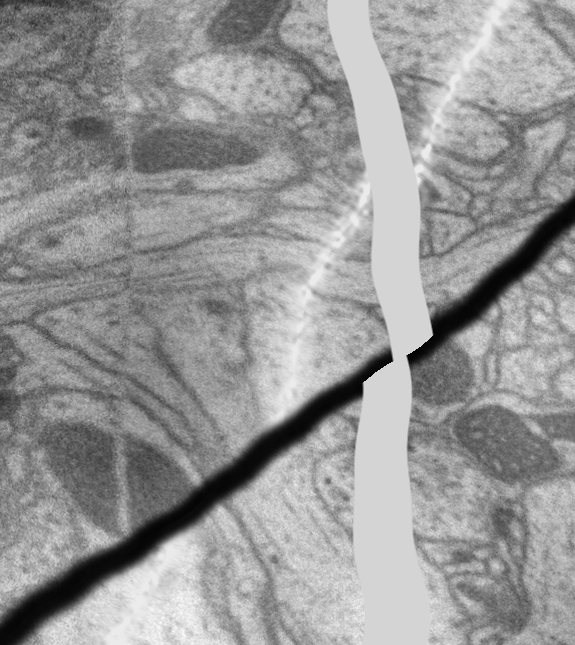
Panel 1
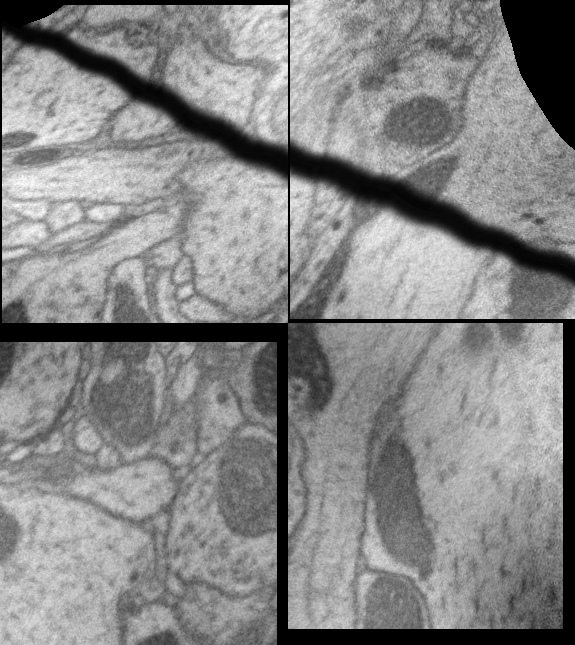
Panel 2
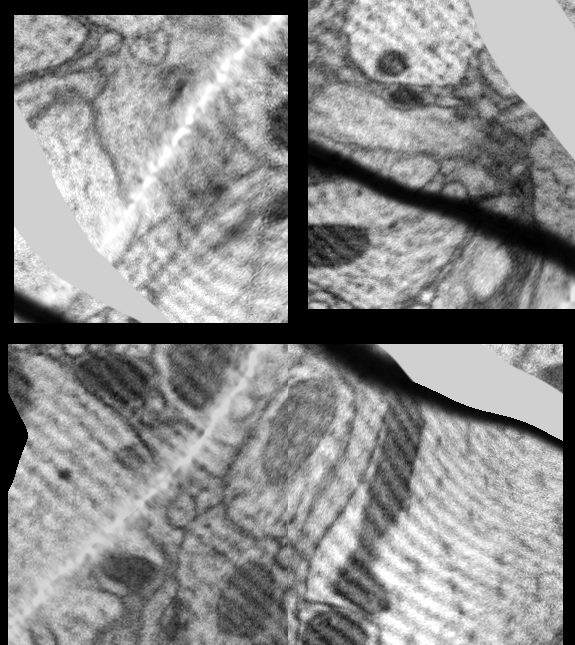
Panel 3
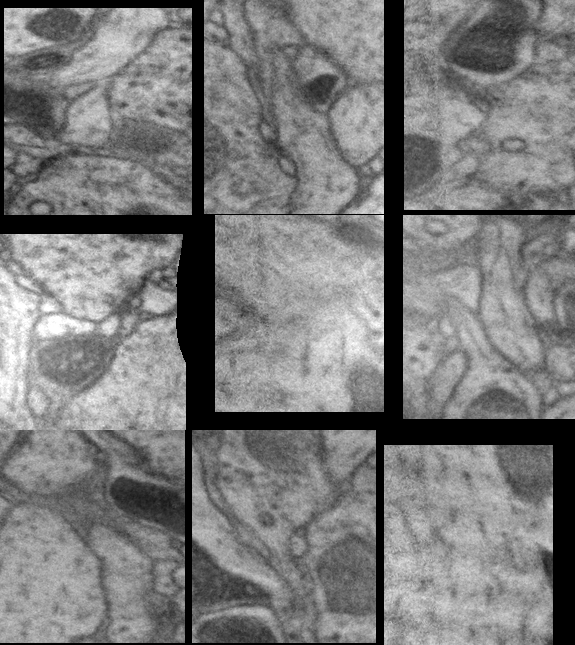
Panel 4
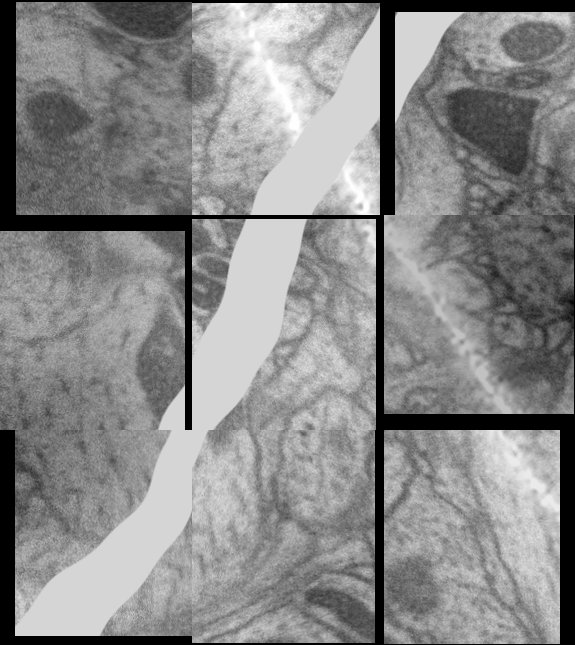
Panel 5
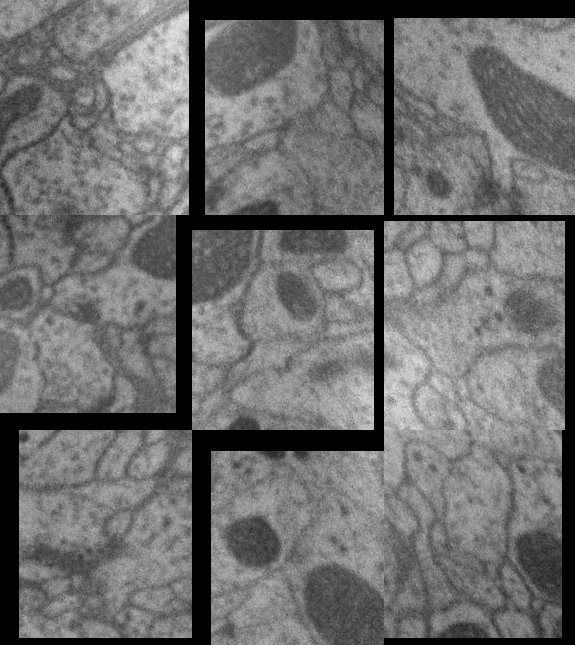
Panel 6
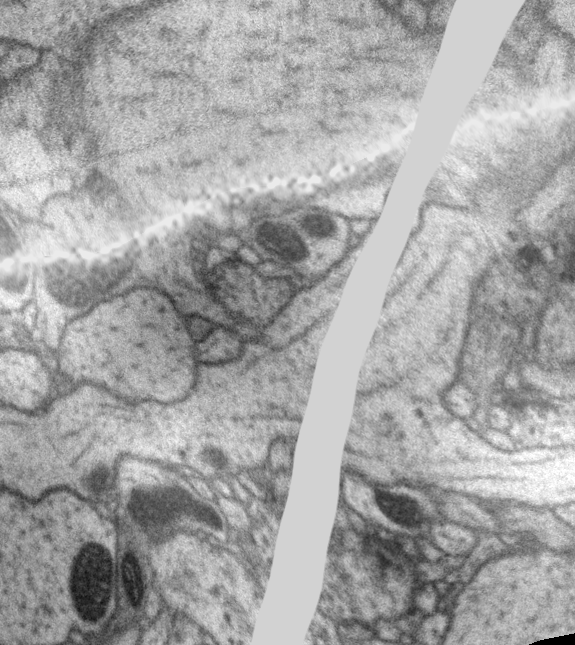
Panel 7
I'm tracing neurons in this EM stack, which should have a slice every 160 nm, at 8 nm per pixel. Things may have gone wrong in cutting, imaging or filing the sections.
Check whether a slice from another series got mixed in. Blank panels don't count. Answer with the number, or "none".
6

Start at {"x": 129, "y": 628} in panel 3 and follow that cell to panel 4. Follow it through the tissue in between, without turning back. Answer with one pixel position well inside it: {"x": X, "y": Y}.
{"x": 325, "y": 184}

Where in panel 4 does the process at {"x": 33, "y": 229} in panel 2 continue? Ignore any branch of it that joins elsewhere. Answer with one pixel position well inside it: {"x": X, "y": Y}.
{"x": 87, "y": 123}

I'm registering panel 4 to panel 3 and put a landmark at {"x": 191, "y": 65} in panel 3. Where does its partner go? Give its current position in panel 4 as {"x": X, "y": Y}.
{"x": 504, "y": 90}

